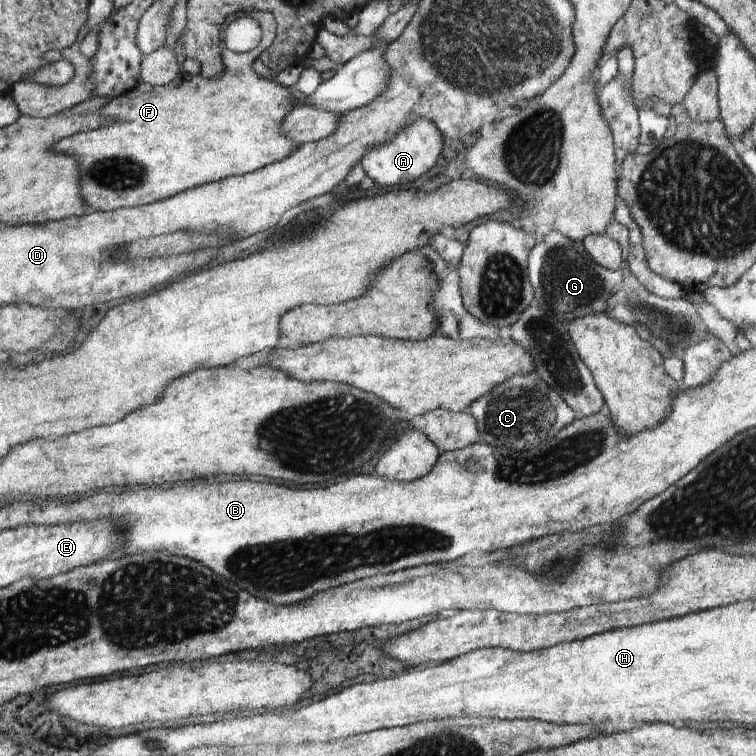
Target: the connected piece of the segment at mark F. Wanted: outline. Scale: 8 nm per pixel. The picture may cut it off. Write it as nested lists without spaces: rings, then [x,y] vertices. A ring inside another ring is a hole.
[[[253,10],[251,15],[262,30],[262,40],[254,50],[242,54],[232,52],[222,44],[224,74],[220,78],[208,80],[202,74],[190,76],[180,69],[176,80],[166,86],[150,86],[139,82],[134,90],[127,90],[110,99],[104,108],[98,110],[100,116],[108,116],[112,120],[108,126],[87,130],[54,144],[58,154],[70,154],[76,158],[80,174],[80,196],[88,207],[99,211],[114,211],[166,200],[206,183],[260,170],[288,158],[298,148],[298,144],[290,142],[280,130],[286,114],[297,107],[294,106],[297,99],[276,81],[258,76],[252,66],[254,60],[258,60],[260,54],[274,42],[276,19],[271,12],[261,10]]]

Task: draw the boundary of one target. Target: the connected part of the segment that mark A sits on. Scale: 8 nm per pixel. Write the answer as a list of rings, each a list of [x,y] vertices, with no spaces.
[[[416,118],[412,124],[402,128],[396,138],[384,142],[376,148],[370,148],[366,156],[360,160],[366,176],[374,181],[374,187],[386,188],[404,183],[414,182],[430,171],[439,160],[444,146],[440,129],[426,118]]]

